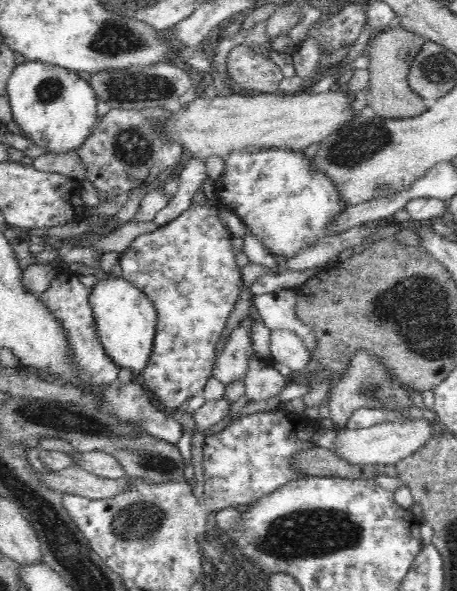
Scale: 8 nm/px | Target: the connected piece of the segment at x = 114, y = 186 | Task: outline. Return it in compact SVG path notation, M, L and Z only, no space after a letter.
M165 107L142 110L110 109L101 123L92 127L92 134L77 152L86 167L86 179L99 191L118 196L124 192L156 181L164 172L175 175L187 157L178 143L168 143L152 130L150 120L162 120L170 116L171 109Z

